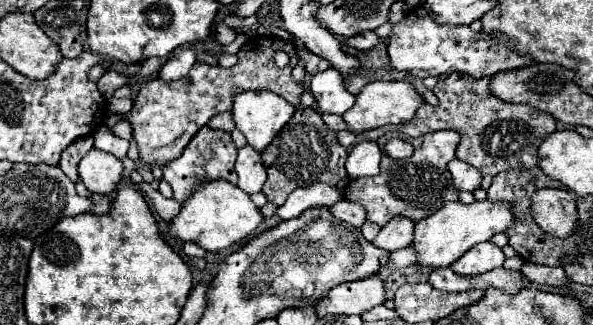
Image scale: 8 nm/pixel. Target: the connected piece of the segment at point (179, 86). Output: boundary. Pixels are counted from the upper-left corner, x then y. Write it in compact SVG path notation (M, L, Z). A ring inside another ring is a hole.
M270 36L264 42L254 40L252 44L244 44L238 52L238 62L230 68L210 66L196 62L190 70L190 80L176 80L176 82L162 82L162 80L148 80L140 86L138 96L134 98L134 108L124 114L124 118L134 128L134 138L140 148L140 160L150 162L170 162L178 158L190 138L204 126L208 120L224 110L232 108L232 98L236 92L244 90L270 90L278 96L284 96L290 104L298 106L304 86L294 82L292 68L296 66L294 44L290 40ZM276 52L286 52L290 56L290 64L286 68L278 68L274 64Z

